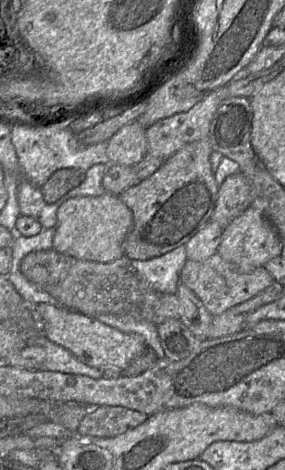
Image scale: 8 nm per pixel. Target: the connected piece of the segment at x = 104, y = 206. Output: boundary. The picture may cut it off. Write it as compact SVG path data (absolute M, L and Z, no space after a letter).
M111 193L100 196L79 196L66 200L57 212L53 249L84 260L110 262L124 255L122 243L132 228L133 214L129 207Z

